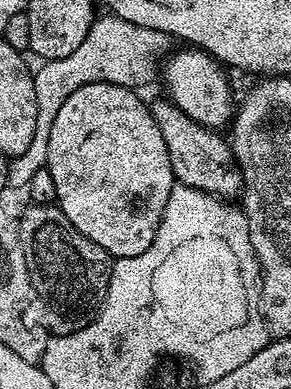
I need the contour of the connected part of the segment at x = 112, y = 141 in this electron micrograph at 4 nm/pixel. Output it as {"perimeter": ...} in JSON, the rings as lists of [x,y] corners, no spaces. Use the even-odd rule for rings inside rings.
{"perimeter":[[[90,83],[77,89],[63,102],[61,109],[57,109],[47,146],[45,169],[53,177],[53,185],[57,185],[57,206],[78,231],[115,259],[137,257],[149,249],[163,220],[169,193],[177,185],[169,165],[169,149],[165,149],[165,137],[161,137],[161,129],[157,129],[151,108],[131,91],[134,90],[115,83]]]}

